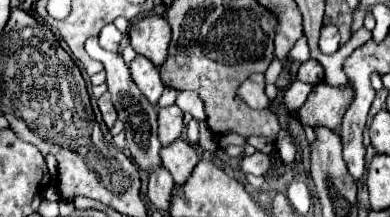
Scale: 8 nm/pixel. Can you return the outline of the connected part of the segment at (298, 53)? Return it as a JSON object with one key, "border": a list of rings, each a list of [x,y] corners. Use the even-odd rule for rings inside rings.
{"border":[[[302,36],[296,44],[294,44],[294,48],[288,52],[288,60],[290,62],[306,62],[306,60],[310,60],[310,54],[308,54],[308,44],[306,44],[306,38]]]}

